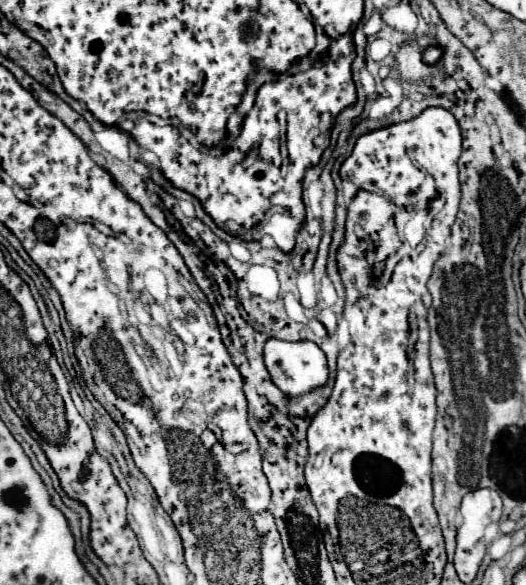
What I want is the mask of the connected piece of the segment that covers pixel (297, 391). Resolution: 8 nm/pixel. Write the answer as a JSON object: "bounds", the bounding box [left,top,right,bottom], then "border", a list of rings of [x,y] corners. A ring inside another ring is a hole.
{"bounds":[263,338,327,398],"border":[[[271,338],[263,349],[264,364],[273,378],[273,384],[281,388],[287,398],[297,398],[301,394],[309,394],[315,388],[321,388],[327,382],[327,360],[323,350],[311,342],[283,342]]]}

